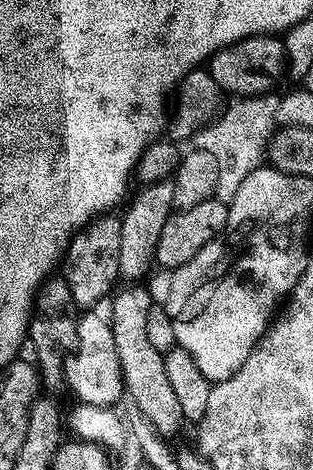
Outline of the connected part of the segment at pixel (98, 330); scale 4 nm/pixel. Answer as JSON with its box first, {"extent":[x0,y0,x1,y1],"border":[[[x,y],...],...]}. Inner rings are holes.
{"extent":[64,309,124,408],"border":[[[94,309],[87,310],[86,315],[77,320],[78,345],[73,352],[66,356],[64,368],[64,383],[72,394],[78,398],[79,404],[87,403],[93,407],[113,408],[114,403],[124,399],[122,385],[122,370],[120,357],[116,357],[116,341],[112,337],[110,320],[105,314],[97,315]]]}

